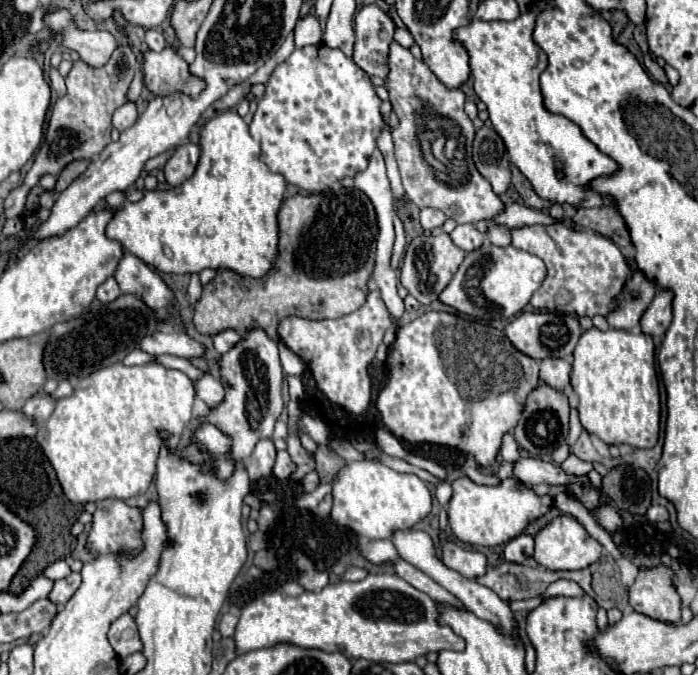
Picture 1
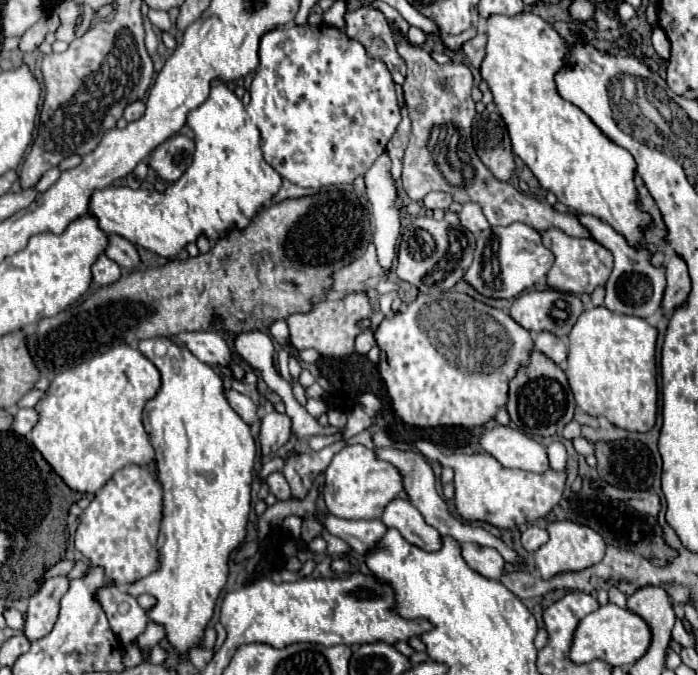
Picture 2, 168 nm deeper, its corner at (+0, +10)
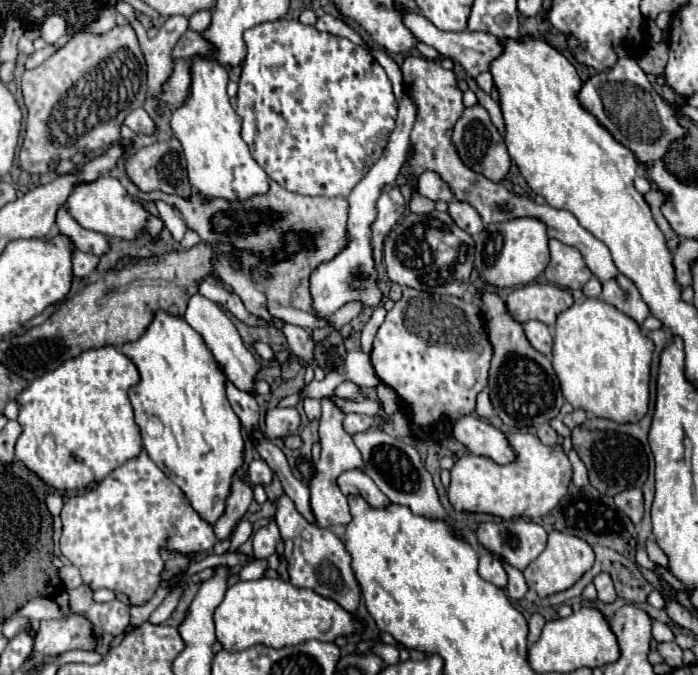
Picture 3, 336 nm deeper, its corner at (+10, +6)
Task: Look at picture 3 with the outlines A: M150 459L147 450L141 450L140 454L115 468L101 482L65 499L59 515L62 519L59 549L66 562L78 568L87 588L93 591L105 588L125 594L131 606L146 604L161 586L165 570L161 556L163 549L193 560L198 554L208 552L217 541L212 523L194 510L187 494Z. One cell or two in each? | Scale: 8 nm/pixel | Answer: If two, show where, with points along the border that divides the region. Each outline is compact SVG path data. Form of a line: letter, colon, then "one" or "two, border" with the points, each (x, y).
A: one

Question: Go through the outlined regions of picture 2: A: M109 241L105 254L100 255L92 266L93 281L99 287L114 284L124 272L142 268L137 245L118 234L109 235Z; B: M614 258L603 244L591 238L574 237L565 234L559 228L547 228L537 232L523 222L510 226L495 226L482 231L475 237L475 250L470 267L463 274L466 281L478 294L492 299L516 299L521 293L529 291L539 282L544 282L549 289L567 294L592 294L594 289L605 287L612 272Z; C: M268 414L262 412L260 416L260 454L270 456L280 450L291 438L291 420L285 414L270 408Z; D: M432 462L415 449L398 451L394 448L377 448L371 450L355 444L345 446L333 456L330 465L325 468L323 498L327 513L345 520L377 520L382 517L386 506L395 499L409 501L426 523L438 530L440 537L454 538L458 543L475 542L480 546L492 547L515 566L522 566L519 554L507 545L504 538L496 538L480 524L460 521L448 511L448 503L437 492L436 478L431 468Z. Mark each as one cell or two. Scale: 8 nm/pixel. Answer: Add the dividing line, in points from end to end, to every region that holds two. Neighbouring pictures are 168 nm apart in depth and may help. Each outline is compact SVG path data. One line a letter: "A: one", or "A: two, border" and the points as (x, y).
A: two, border (105, 253), (114, 261), (124, 271)
B: two, border (540, 232), (541, 242), (553, 256), (552, 265), (543, 280)
C: one
D: two, border (375, 450), (379, 457), (392, 464), (402, 476), (402, 488), (409, 500)

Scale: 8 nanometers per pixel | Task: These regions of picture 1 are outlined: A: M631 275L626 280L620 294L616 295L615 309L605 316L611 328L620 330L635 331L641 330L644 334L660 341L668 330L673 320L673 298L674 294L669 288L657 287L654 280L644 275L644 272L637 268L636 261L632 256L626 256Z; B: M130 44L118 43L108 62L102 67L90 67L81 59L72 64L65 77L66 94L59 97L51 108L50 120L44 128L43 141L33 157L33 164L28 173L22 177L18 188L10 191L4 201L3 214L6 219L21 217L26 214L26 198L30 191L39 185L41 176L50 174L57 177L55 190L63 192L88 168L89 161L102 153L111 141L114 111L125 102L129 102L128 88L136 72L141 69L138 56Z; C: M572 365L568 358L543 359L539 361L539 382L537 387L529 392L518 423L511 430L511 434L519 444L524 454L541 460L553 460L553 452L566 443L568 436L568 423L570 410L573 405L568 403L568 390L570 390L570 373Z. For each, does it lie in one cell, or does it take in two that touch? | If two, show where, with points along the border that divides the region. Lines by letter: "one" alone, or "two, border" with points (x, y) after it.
A: two, border (659, 289), (641, 316), (639, 322), (640, 329)
B: two, border (88, 161), (84, 159), (72, 161), (56, 176)
C: two, border (539, 379), (551, 387), (565, 391)

